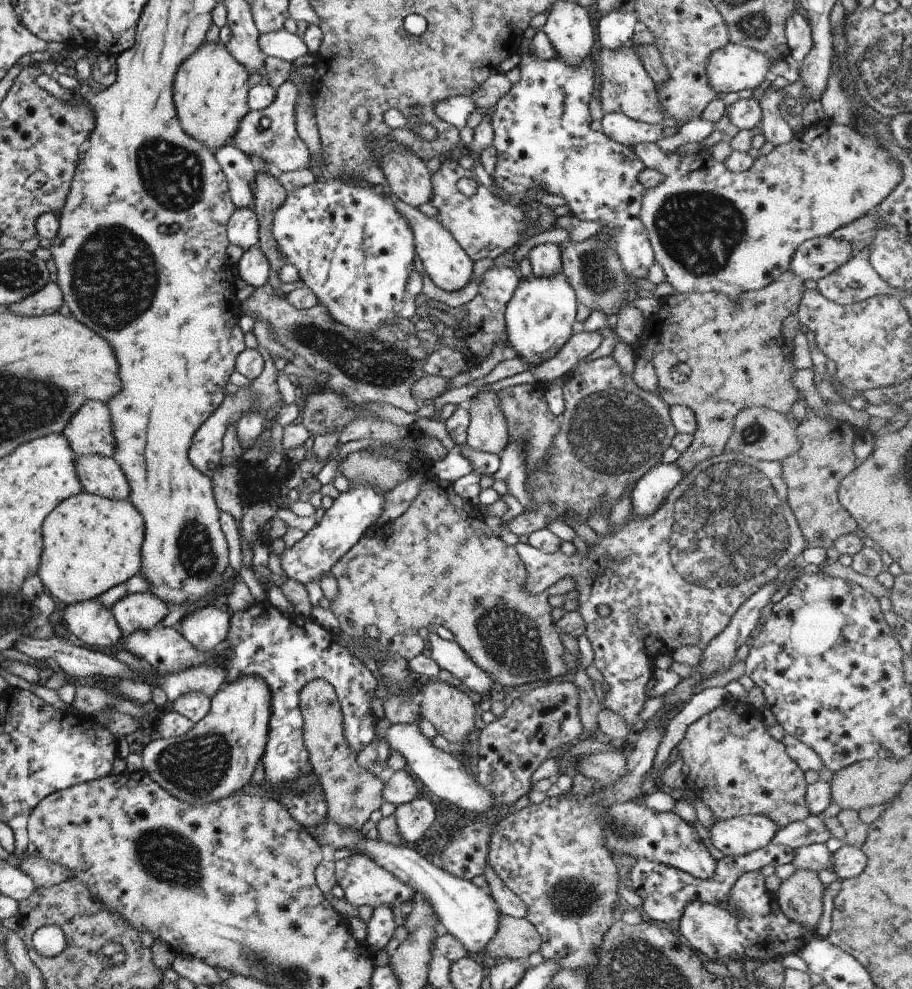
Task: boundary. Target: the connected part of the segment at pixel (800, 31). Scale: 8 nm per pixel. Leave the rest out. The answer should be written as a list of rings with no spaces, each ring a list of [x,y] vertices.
[[[793,11],[784,22],[784,35],[789,55],[800,64],[812,45],[809,23]]]

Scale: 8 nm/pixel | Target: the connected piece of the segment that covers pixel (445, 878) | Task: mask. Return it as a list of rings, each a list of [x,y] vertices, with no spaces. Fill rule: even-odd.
[[[326,816],[315,829],[310,829],[307,833],[320,847],[330,845],[334,851],[347,848],[352,854],[365,854],[367,860],[379,863],[396,879],[408,884],[415,893],[422,894],[426,898],[441,924],[441,931],[447,932],[459,940],[466,952],[470,952],[477,959],[481,958],[484,946],[495,934],[497,917],[501,916],[501,912],[495,911],[493,908],[494,900],[487,888],[477,887],[468,880],[449,874],[439,867],[433,858],[427,855],[420,856],[411,848],[384,843],[378,837],[376,840],[365,840],[362,838],[360,830],[342,829]]]

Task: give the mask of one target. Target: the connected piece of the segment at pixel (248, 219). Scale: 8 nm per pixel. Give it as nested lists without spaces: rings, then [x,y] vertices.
[[[235,209],[226,226],[228,244],[234,244],[246,251],[258,244],[256,214],[249,209]]]

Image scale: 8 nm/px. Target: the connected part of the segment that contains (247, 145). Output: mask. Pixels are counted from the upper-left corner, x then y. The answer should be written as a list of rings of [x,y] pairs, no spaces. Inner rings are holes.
[[[287,79],[276,88],[273,102],[260,111],[247,111],[241,119],[237,132],[229,144],[241,149],[247,156],[263,159],[274,170],[299,170],[310,166],[307,146],[297,135],[294,125],[294,105],[297,98],[296,87]]]

